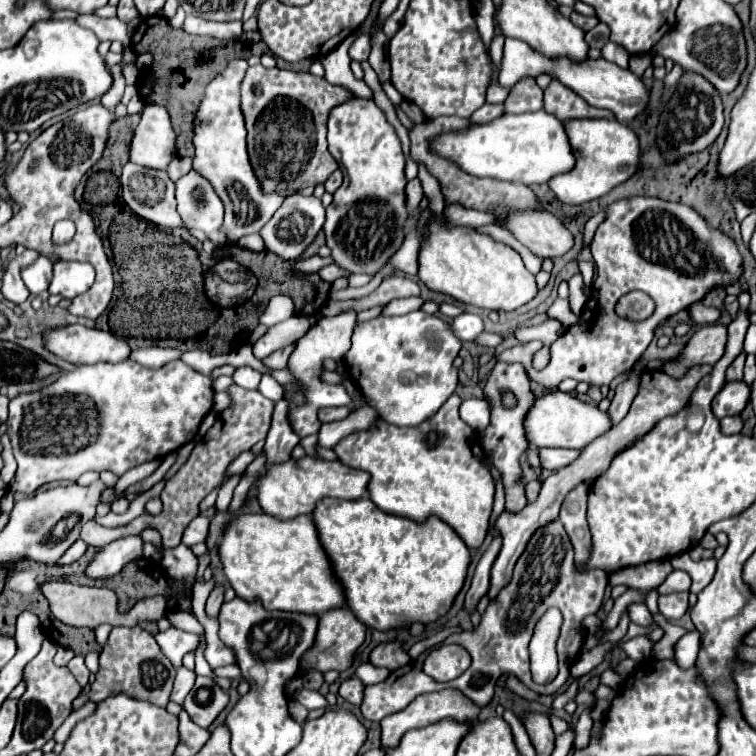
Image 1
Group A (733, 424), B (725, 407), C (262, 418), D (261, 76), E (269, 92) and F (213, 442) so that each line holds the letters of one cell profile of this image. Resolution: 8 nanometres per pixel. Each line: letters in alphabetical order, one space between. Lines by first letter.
A
B
C F
D E

